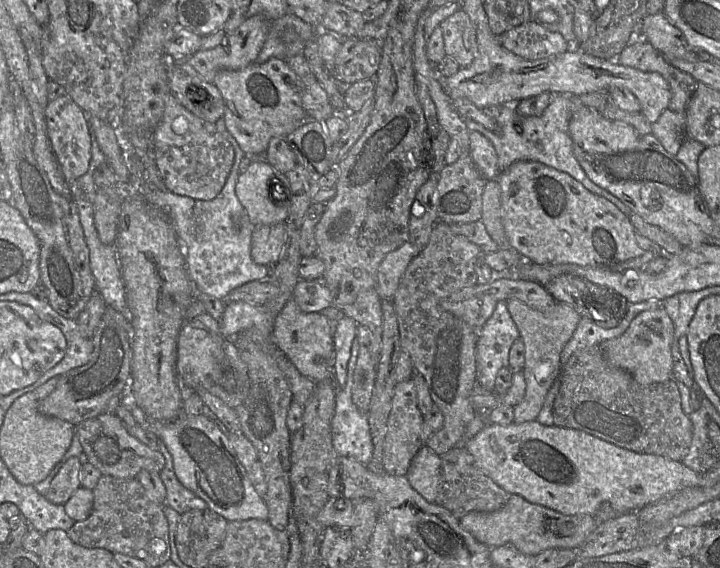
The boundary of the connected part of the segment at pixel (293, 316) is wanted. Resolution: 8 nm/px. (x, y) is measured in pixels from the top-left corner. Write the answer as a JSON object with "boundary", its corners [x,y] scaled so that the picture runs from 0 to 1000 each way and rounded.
{"boundary":[[[404,525],[385,555],[378,604],[411,644],[419,660],[444,673],[464,665],[464,569],[447,549],[422,549]]]}

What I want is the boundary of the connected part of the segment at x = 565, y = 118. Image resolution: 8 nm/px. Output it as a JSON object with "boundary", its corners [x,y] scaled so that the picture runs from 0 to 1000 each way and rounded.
{"boundary":[[[769,167],[765,183],[750,204],[725,206],[719,201],[717,187],[718,183],[711,183],[671,192],[676,202],[689,213],[692,231],[679,231],[668,218],[656,211],[646,211],[651,231],[667,232],[685,254],[692,275],[693,305],[701,301],[718,283],[753,287],[789,306],[806,320],[817,336],[843,350],[869,379],[872,386],[875,384],[878,371],[844,336],[824,322],[797,275],[796,250],[789,232],[789,220],[796,197],[804,188],[813,188],[801,176],[799,167]]]}

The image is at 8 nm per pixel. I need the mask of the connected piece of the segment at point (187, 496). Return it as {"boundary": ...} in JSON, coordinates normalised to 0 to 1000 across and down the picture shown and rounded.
{"boundary":[[[221,776],[219,792],[229,805],[229,819],[222,831],[222,840],[231,857],[231,889],[251,907],[264,898],[289,896],[289,889],[282,879],[247,845],[242,829],[239,801],[225,776]]]}

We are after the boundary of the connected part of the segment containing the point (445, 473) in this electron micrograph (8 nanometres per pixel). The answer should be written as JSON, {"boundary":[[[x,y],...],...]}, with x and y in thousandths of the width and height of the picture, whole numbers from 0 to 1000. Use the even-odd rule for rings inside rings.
{"boundary":[[[646,785],[626,790],[613,803],[613,810],[614,843],[604,886],[622,896],[636,914],[656,900],[690,900],[706,884],[711,871],[661,820],[657,803]]]}

